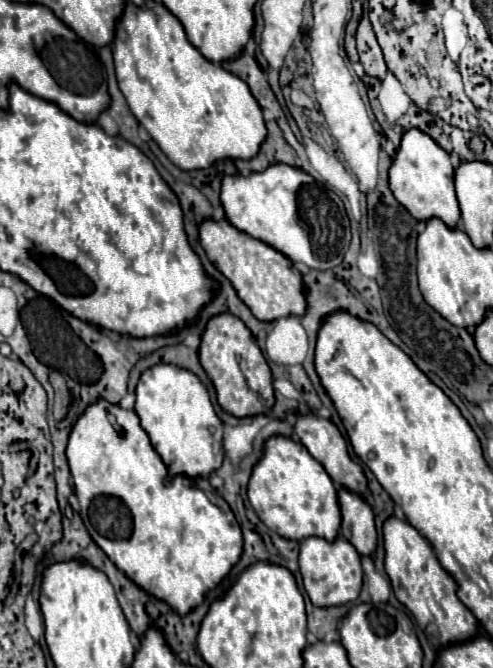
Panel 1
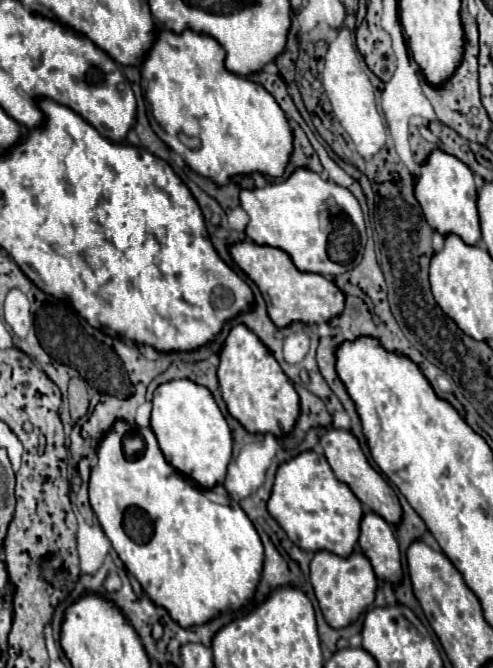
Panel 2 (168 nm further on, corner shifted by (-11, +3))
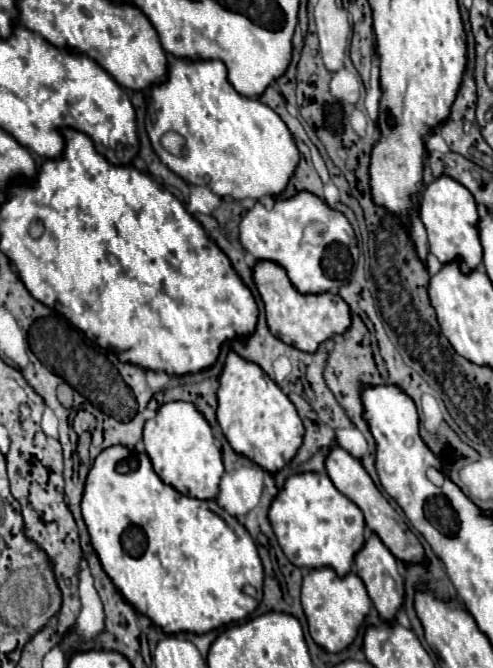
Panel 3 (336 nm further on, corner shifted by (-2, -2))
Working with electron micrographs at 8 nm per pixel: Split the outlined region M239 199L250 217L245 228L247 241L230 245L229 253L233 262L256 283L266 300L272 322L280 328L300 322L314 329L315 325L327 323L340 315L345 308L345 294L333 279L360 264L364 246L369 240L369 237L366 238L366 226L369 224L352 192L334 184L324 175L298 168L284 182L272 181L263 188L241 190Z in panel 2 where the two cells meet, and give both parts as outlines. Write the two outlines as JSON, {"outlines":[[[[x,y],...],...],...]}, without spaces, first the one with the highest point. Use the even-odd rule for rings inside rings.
{"outlines":[[[[298,168],[284,182],[272,181],[263,188],[241,190],[239,199],[250,217],[245,228],[247,239],[260,246],[284,250],[300,272],[335,279],[360,264],[369,240],[366,238],[369,224],[352,192],[326,176]]],[[[250,239],[230,245],[228,249],[233,262],[256,283],[266,300],[268,315],[277,327],[286,328],[293,322],[300,322],[314,329],[315,325],[327,323],[344,311],[345,294],[333,279],[321,274],[300,272],[284,250],[260,246]]]]}

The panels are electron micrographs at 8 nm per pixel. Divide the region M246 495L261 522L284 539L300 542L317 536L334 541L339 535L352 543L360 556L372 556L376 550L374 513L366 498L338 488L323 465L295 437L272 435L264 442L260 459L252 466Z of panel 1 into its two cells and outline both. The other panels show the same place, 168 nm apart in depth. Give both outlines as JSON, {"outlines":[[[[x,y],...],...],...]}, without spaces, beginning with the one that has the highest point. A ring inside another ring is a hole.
{"outlines":[[[[272,435],[264,442],[260,459],[252,466],[246,495],[256,516],[259,516],[261,522],[275,535],[298,542],[311,536],[334,541],[339,535],[342,520],[337,490],[338,486],[326,473],[323,465],[309,454],[305,445],[302,445],[295,437]]],[[[345,487],[337,490],[341,512],[339,536],[357,549],[360,556],[372,556],[377,547],[377,531],[374,513],[364,496]]]]}

